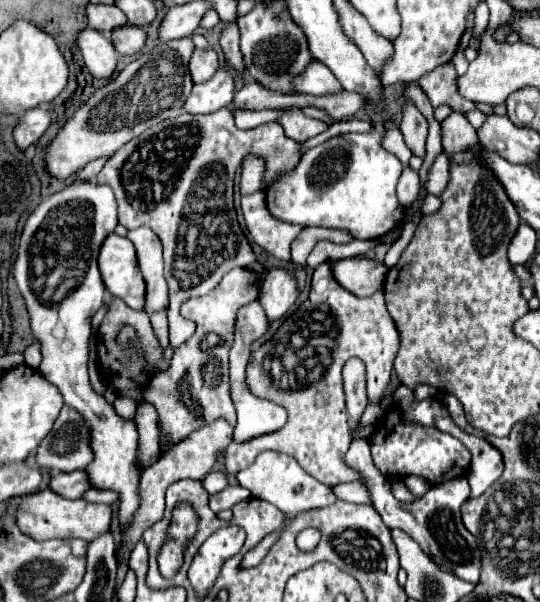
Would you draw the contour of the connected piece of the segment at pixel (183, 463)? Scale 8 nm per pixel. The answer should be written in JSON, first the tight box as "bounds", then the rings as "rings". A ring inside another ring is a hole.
{"bounds":[117,420,233,586],"rings":[[[217,420],[213,424],[207,424],[205,428],[199,428],[197,432],[191,432],[189,434],[189,440],[183,440],[181,444],[175,444],[167,454],[163,454],[157,464],[149,466],[143,470],[141,474],[141,490],[139,490],[139,496],[141,496],[141,506],[135,514],[135,520],[127,532],[127,542],[125,546],[121,548],[121,556],[123,556],[123,564],[119,564],[117,568],[117,586],[123,582],[125,578],[125,572],[129,570],[125,566],[125,560],[129,558],[133,546],[141,540],[141,534],[145,532],[145,528],[149,528],[151,524],[155,524],[157,520],[163,518],[163,512],[165,512],[165,490],[177,482],[177,480],[183,480],[183,478],[193,478],[193,480],[201,480],[209,470],[211,466],[215,464],[217,456],[223,454],[225,446],[231,442],[233,438],[233,426],[227,422],[227,420]]]}

